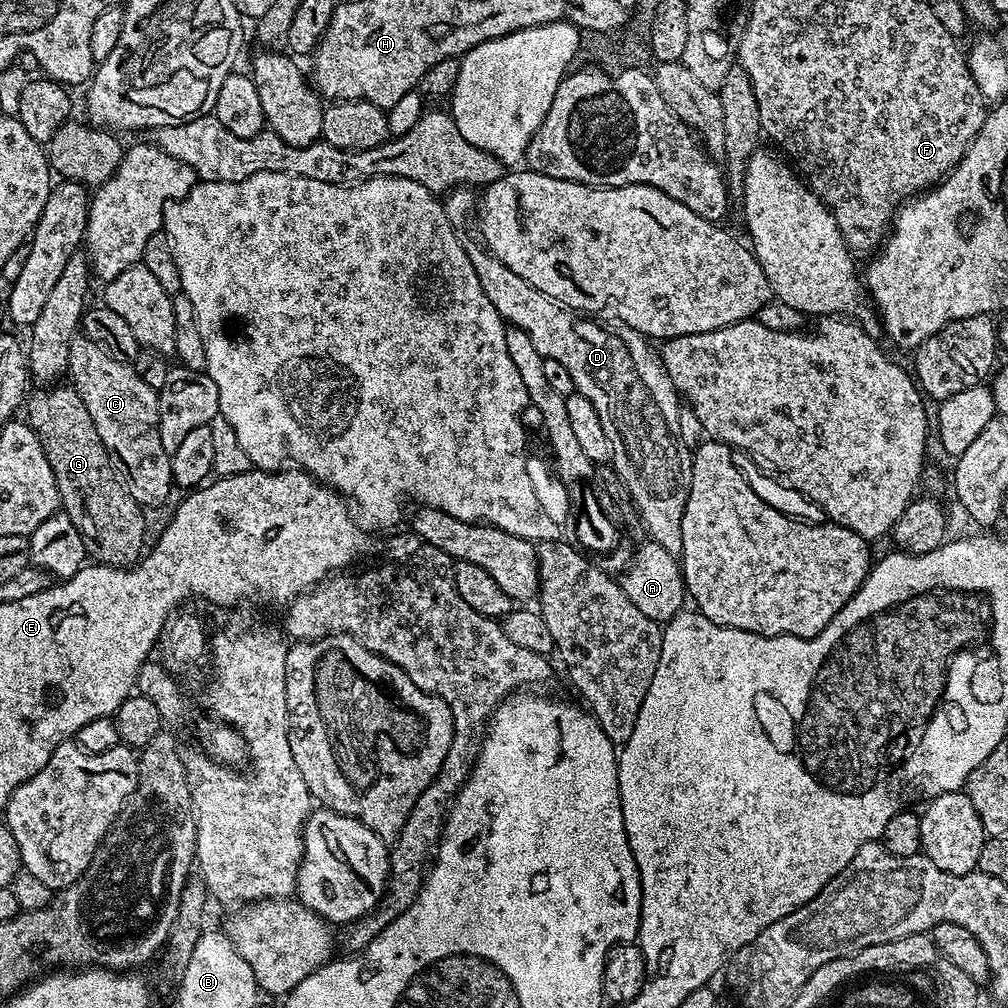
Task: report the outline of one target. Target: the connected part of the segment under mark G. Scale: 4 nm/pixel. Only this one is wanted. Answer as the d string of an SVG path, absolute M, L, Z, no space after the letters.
M60 386L41 387L44 388L41 392L32 392L27 397L26 422L36 432L50 462L50 470L54 470L60 508L81 532L87 555L95 563L112 568L131 567L139 563L145 551L145 509L130 498L122 486L120 476L112 465L112 457L108 455L106 446L102 446L98 430L94 430L94 418L90 418L86 402L82 402L75 388L56 387Z

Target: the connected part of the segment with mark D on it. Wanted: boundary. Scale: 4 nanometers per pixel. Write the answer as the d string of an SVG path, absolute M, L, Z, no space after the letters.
M475 243L467 245L468 257L470 266L474 266L474 274L478 274L478 282L482 282L482 290L486 290L486 298L494 302L498 314L505 322L528 333L538 354L542 354L545 360L562 362L562 366L570 370L576 391L590 398L590 406L594 406L598 422L602 422L602 430L606 430L606 438L612 447L611 467L622 478L626 490L630 490L645 533L652 542L668 550L672 556L679 557L682 550L682 514L692 477L692 452L682 444L679 437L678 414L682 400L670 382L664 365L660 363L657 349L652 349L653 345L638 330L623 326L603 328L596 321L599 319L577 314L571 308L557 304L555 300L542 294L542 290L530 286L526 278L518 278L518 274L514 274L510 266L506 266L488 251L483 243Z

